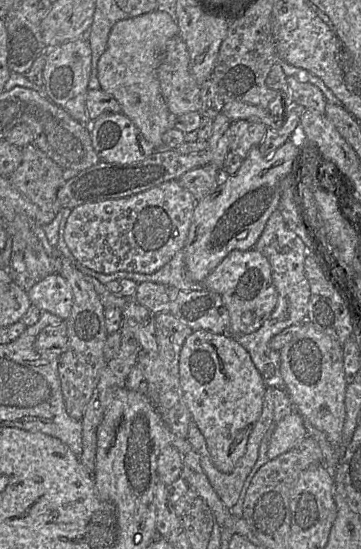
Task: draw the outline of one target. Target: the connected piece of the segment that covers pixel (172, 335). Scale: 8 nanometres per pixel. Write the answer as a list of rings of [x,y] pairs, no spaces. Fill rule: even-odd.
[[[169,313],[155,314],[158,351],[147,353],[141,350],[138,365],[147,382],[147,396],[166,426],[178,437],[187,439],[192,415],[183,397],[179,378],[179,358],[185,340],[194,332],[179,318]]]

